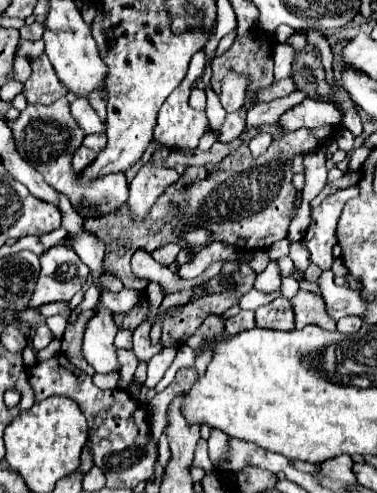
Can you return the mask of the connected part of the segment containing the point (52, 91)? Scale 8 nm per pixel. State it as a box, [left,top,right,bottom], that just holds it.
[22,54,68,104]

